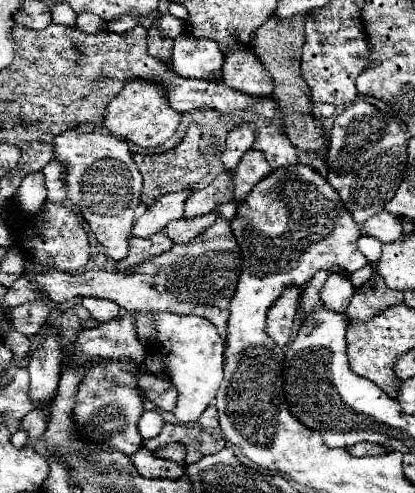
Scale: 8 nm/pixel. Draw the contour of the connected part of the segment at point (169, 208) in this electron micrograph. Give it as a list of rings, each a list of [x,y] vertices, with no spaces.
[[[186,189],[183,192],[165,194],[161,198],[157,198],[155,204],[147,206],[145,214],[135,222],[133,234],[139,238],[149,238],[149,236],[161,232],[171,220],[181,218],[183,208],[185,208],[185,200],[191,193],[192,190]]]

